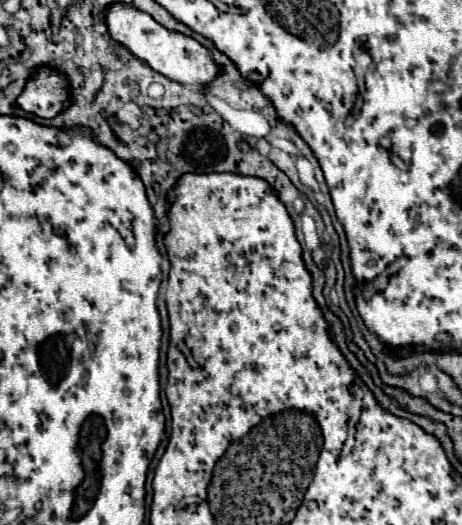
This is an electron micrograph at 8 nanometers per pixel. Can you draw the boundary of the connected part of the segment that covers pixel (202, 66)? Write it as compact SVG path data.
M125 4L109 6L107 26L109 26L111 36L117 42L121 42L125 48L129 48L137 58L147 62L153 70L157 70L159 74L163 74L179 84L207 86L215 78L219 78L223 72L223 68L213 60L211 52L203 44L199 44L195 38L163 28L149 14L139 12L133 6L125 6Z

